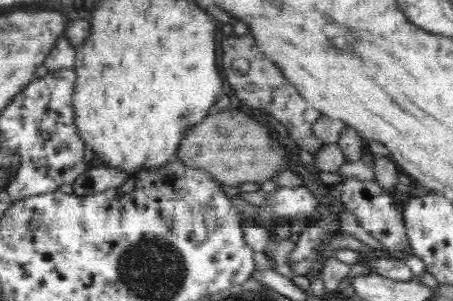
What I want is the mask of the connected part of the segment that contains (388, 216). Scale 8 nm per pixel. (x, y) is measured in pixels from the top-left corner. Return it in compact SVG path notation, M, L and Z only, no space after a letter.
M319 172L319 178L328 192L342 203L345 210L356 214L358 222L372 237L379 240L385 249L402 253L402 261L412 270L413 276L422 276L427 272L425 263L413 254L407 235L403 213L398 212L394 205L393 195L384 190L377 181L358 181L354 177L345 178L337 172Z

